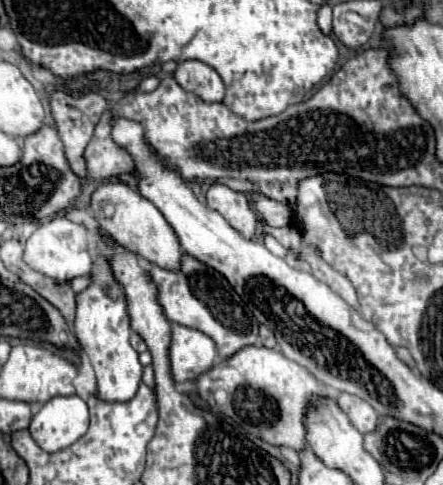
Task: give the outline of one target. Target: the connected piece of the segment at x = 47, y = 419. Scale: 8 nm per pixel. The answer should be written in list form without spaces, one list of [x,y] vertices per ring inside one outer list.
[[[54,396],[34,414],[28,430],[42,450],[56,452],[84,436],[88,420],[88,404],[80,396]]]

